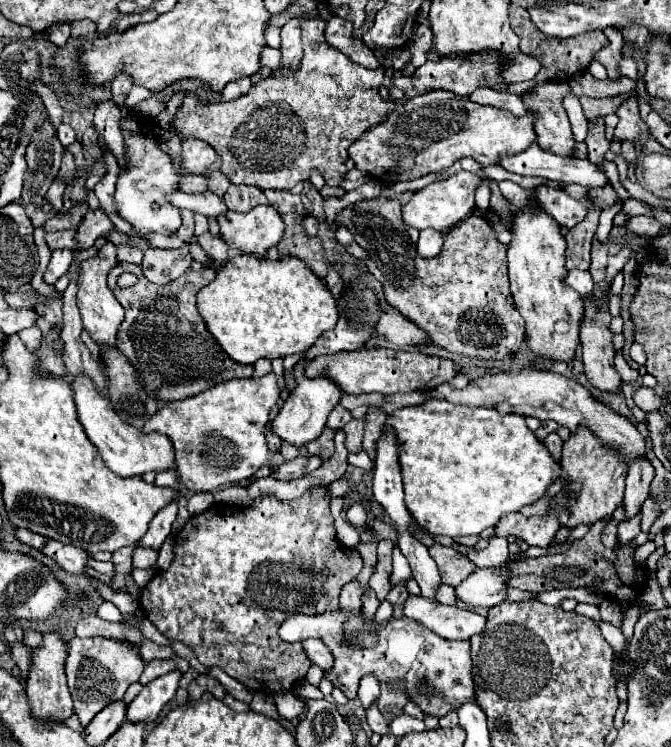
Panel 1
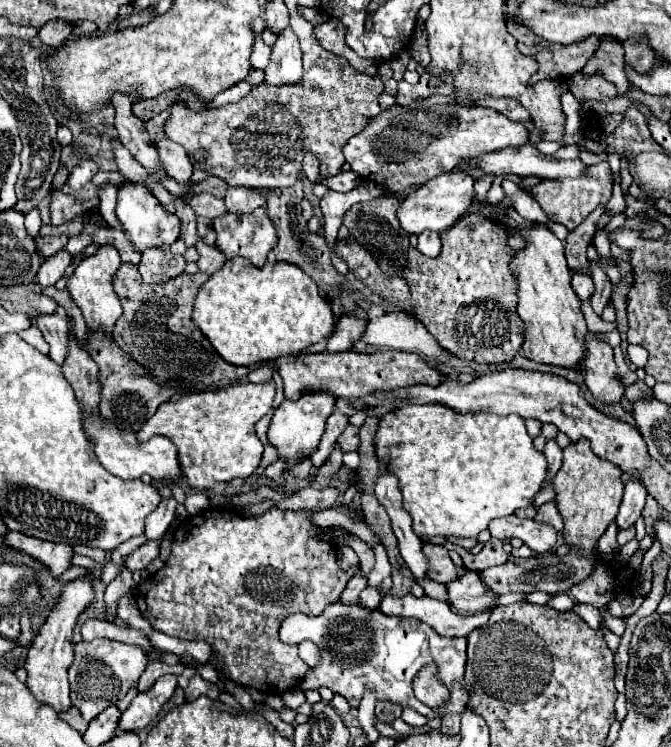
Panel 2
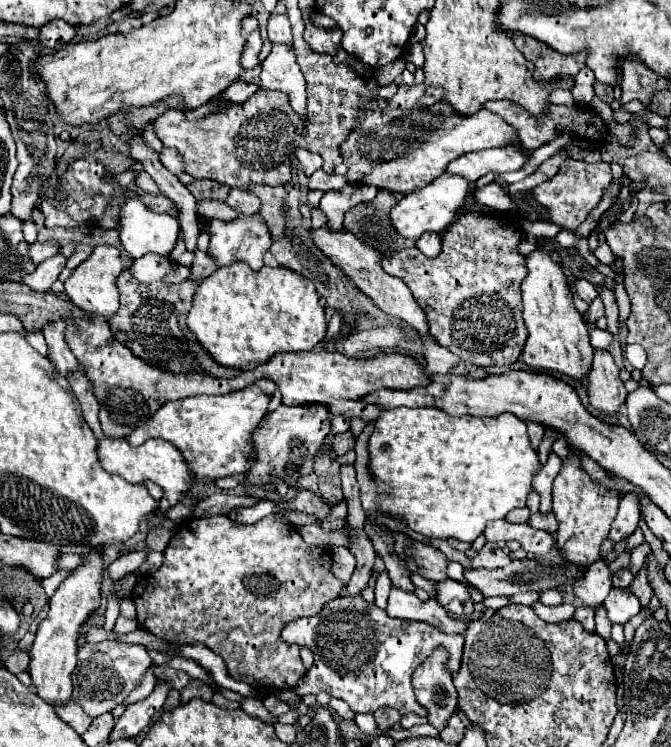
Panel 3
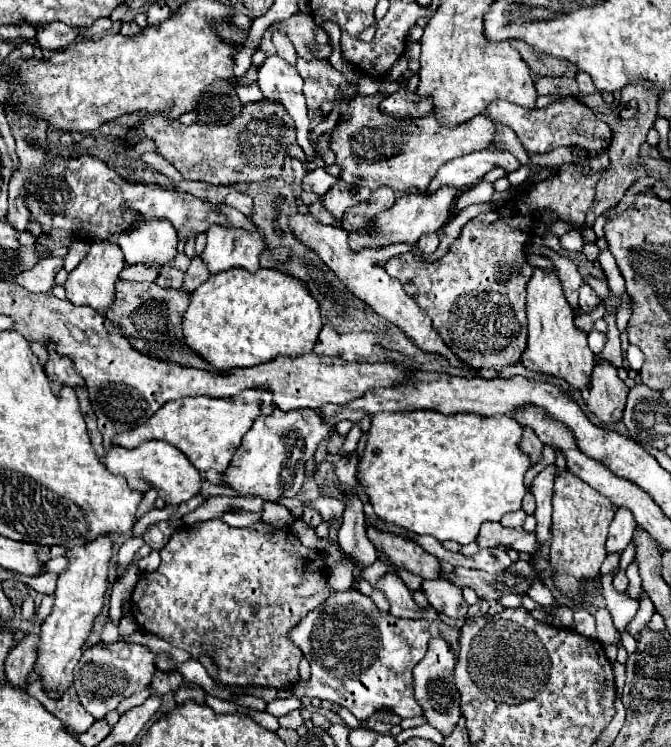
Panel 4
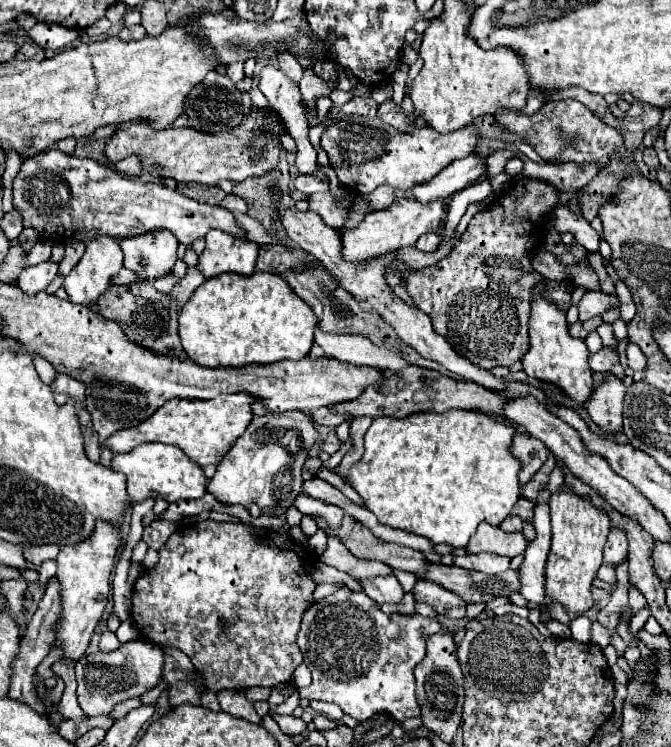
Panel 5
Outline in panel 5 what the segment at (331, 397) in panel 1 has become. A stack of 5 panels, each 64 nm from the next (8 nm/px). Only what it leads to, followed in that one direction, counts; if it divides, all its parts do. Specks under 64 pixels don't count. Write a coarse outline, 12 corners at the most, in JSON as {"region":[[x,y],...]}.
{"region":[[304,412],[254,416],[208,492],[280,516],[316,438]]}

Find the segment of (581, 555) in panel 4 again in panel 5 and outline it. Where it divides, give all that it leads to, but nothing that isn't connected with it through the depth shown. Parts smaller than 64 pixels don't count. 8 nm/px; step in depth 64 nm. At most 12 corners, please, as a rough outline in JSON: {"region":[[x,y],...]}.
{"region":[[568,488],[550,496],[546,598],[592,608],[608,516]]}

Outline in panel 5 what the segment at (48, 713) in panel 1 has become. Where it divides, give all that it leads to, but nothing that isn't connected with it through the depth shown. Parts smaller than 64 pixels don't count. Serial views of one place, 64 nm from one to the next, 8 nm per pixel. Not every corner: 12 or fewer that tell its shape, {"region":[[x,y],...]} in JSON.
{"region":[[96,524],[56,558],[62,664],[88,650],[110,594],[120,528]]}

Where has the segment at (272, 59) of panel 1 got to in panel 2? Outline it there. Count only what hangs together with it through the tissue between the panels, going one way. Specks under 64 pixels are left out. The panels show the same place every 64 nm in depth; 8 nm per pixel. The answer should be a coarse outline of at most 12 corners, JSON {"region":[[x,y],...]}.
{"region":[[258,36],[252,46],[252,68],[270,62],[270,48]]}

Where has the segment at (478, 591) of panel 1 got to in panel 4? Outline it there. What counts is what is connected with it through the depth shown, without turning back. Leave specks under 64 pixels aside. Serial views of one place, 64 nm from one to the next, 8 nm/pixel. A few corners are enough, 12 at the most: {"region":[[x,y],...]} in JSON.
{"region":[[436,578],[420,590],[432,608],[450,618],[464,618],[468,604],[462,590]]}

